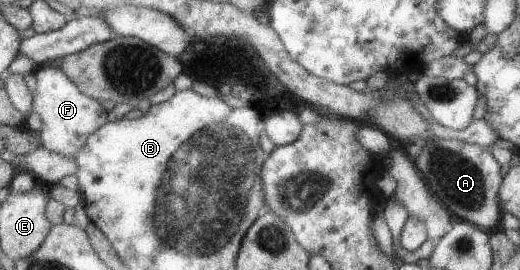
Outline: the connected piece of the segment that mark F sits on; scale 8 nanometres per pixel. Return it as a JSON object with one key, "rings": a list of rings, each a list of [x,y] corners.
{"rings":[[[44,66],[35,72],[34,77],[35,88],[30,90],[30,93],[32,112],[35,112],[41,120],[41,131],[39,131],[41,147],[75,159],[77,152],[85,146],[87,136],[106,122],[107,113],[99,106],[99,101],[81,94],[60,69]]]}

